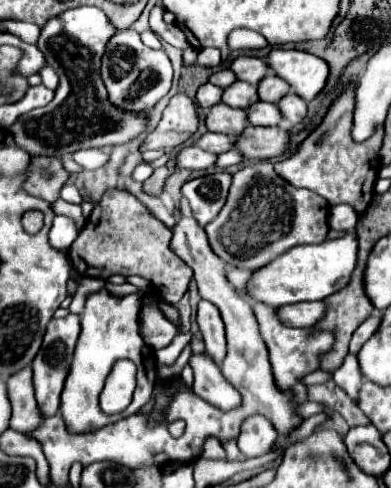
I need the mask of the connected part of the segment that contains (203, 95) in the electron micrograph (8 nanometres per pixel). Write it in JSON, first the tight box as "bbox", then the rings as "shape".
{"bbox":[196,84,222,108],"shape":[[[204,84],[204,86],[200,86],[200,90],[198,90],[198,94],[196,94],[196,98],[198,98],[198,104],[202,106],[202,108],[210,108],[210,106],[214,106],[214,104],[218,104],[218,102],[222,102],[222,88],[220,86],[214,86],[214,84]]]}

